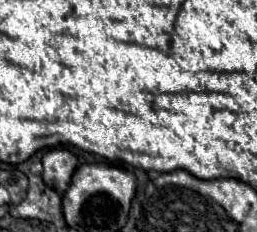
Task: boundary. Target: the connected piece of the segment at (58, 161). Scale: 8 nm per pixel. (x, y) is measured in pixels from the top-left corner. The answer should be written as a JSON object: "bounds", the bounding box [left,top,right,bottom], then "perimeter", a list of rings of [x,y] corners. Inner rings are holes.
{"bounds":[43,148,77,194],"perimeter":[[[65,148],[49,150],[43,156],[43,182],[63,194],[69,188],[69,178],[77,168],[77,156]]]}

